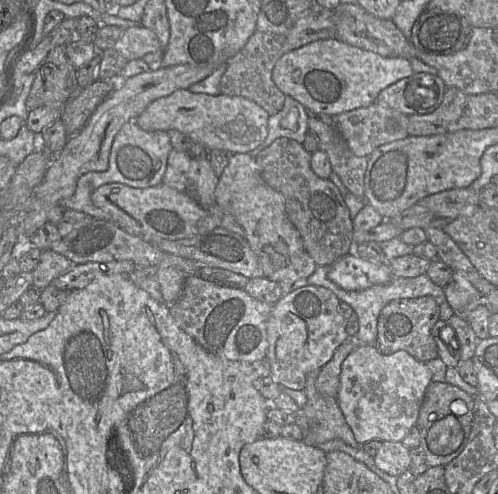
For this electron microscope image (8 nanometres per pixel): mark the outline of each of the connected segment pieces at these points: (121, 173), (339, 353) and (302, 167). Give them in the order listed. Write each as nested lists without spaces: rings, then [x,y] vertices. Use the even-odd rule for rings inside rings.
[[[135,120],[128,121],[114,138],[109,167],[106,171],[91,171],[83,174],[77,181],[74,194],[61,201],[60,206],[85,212],[94,219],[113,221],[104,210],[96,207],[91,200],[91,194],[100,186],[108,183],[123,183],[133,188],[148,188],[159,185],[163,180],[167,168],[167,160],[172,150],[170,137],[166,131],[144,131],[138,127]]]
[[[355,338],[347,339],[335,350],[332,358],[319,370],[316,388],[320,393],[334,398],[337,397],[343,361],[358,345],[359,343]]]
[[[280,137],[260,151],[255,160],[263,180],[282,194],[287,216],[299,232],[307,253],[317,266],[330,266],[342,256],[353,253],[353,223],[339,189],[329,178],[321,178],[312,170],[311,156],[312,153],[308,152],[301,143],[287,137]]]

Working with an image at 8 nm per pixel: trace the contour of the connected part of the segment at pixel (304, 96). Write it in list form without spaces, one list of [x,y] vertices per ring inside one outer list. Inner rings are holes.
[[[323,39],[284,54],[273,68],[272,79],[286,96],[297,100],[310,114],[334,117],[371,105],[382,90],[413,74],[407,58],[382,57],[337,39]]]

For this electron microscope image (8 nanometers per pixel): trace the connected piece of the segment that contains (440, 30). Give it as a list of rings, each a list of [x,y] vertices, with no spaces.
[[[425,8],[413,25],[410,43],[423,53],[447,56],[468,45],[472,28],[461,16]]]

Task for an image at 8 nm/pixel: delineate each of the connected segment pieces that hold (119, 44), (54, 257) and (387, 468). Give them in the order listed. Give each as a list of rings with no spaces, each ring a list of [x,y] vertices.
[[[135,25],[122,31],[113,47],[127,61],[142,59],[148,53],[161,49],[156,34],[150,29]]]
[[[41,250],[38,265],[32,271],[33,287],[41,291],[51,282],[70,271],[75,265],[71,260],[52,250]]]
[[[383,441],[373,458],[376,466],[391,476],[410,470],[410,450],[402,442]]]

